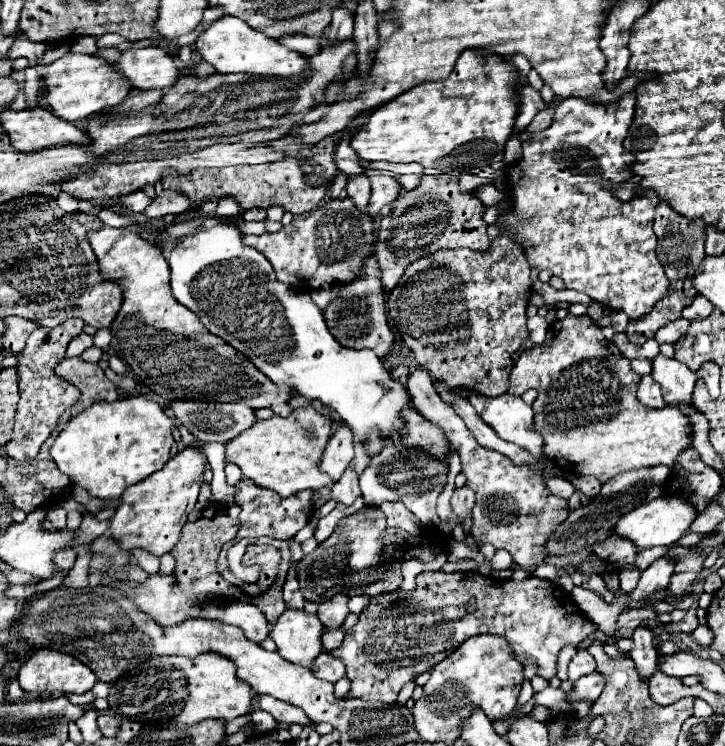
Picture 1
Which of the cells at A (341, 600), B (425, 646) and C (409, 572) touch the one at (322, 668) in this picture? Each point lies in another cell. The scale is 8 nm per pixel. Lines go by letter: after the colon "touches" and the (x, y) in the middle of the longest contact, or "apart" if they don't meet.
A: apart
B: touches (340, 660)
C: apart

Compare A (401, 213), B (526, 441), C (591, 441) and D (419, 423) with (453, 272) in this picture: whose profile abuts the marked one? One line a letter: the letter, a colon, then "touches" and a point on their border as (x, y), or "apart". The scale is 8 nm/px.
A: touches (404, 269)
B: touches (487, 396)
C: touches (509, 376)
D: apart

